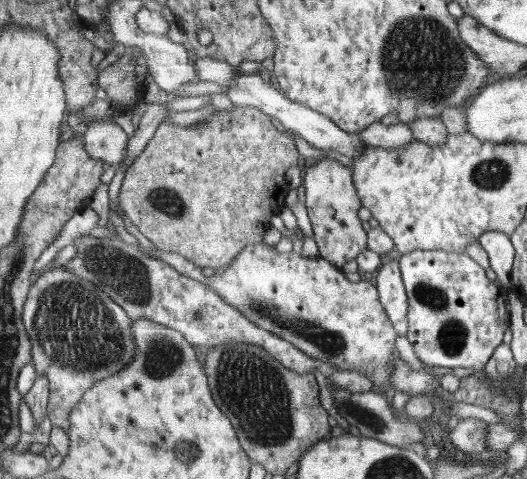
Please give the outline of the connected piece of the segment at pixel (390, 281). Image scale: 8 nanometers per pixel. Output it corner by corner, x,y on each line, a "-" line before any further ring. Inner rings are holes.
393,260
378,270
376,285
380,300
386,308
399,337
408,337
410,320
409,296
402,277
400,262

